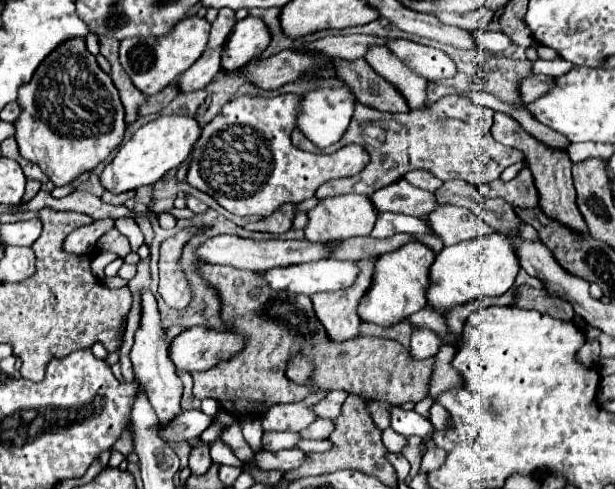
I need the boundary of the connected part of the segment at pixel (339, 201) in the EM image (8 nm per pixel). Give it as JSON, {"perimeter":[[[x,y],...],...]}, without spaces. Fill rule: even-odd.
{"perimeter":[[[344,194],[344,196],[324,198],[312,210],[308,210],[308,224],[304,228],[304,234],[306,234],[306,240],[310,240],[310,242],[368,236],[370,230],[374,228],[378,214],[380,212],[374,208],[370,198],[362,196],[362,194]]]}

